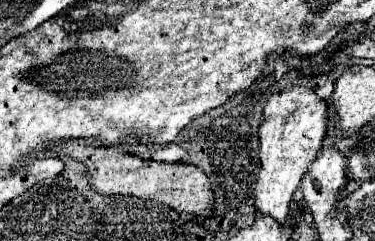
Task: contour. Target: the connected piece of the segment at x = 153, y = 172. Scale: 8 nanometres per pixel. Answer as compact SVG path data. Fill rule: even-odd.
M57 144L51 146L51 150L71 156L77 162L85 166L85 172L91 176L91 186L95 192L103 196L113 196L113 194L125 194L125 196L135 196L143 200L155 200L159 204L165 204L173 208L175 212L185 212L185 214L197 214L197 216L209 216L211 202L213 202L213 188L209 184L209 178L205 172L197 166L191 164L167 164L167 162L155 162L155 160L143 160L131 154L117 152L115 148L91 148L91 146L73 146L71 144Z

